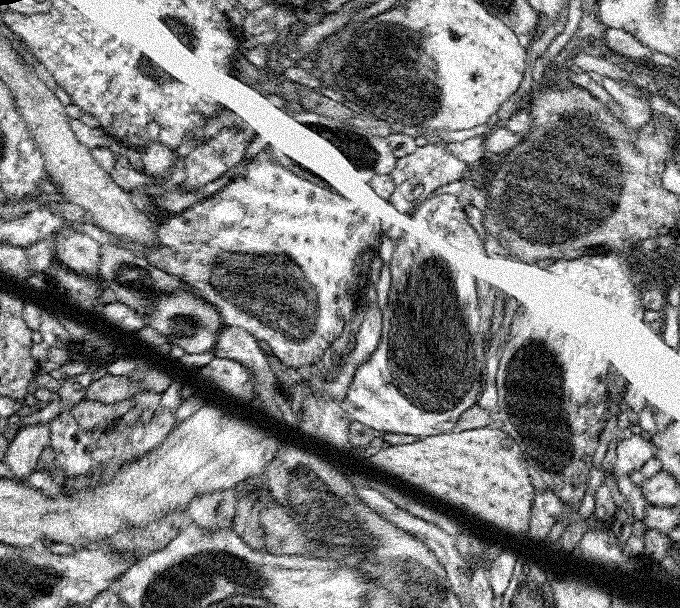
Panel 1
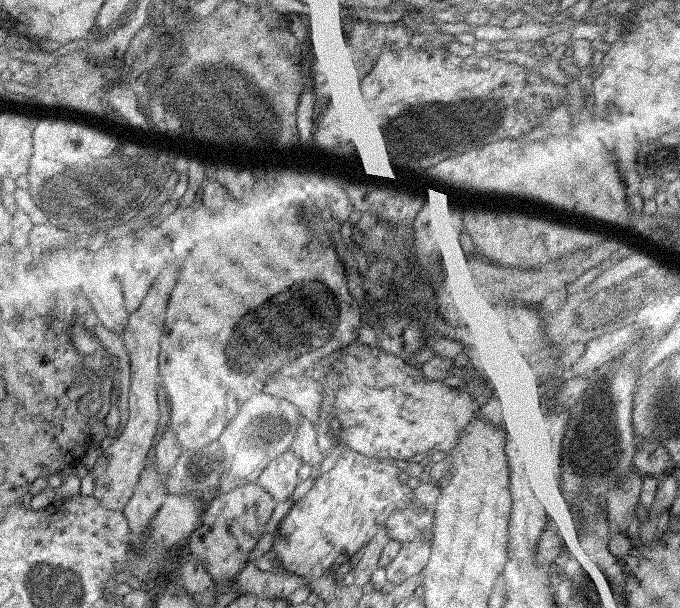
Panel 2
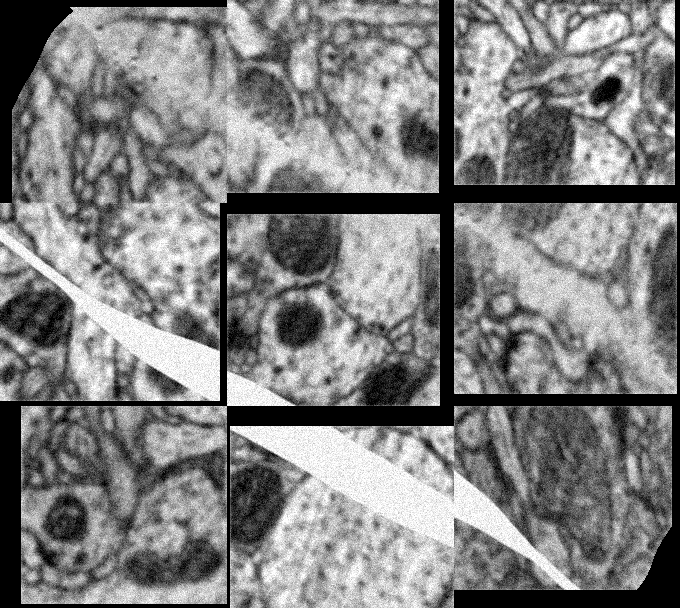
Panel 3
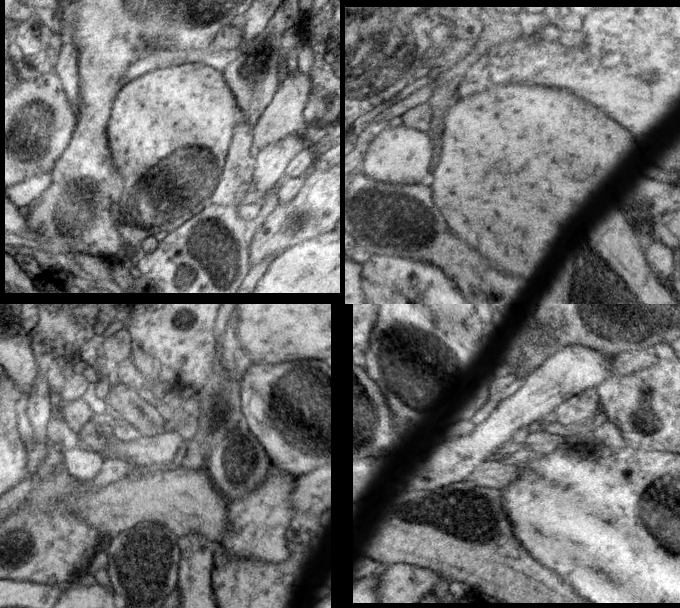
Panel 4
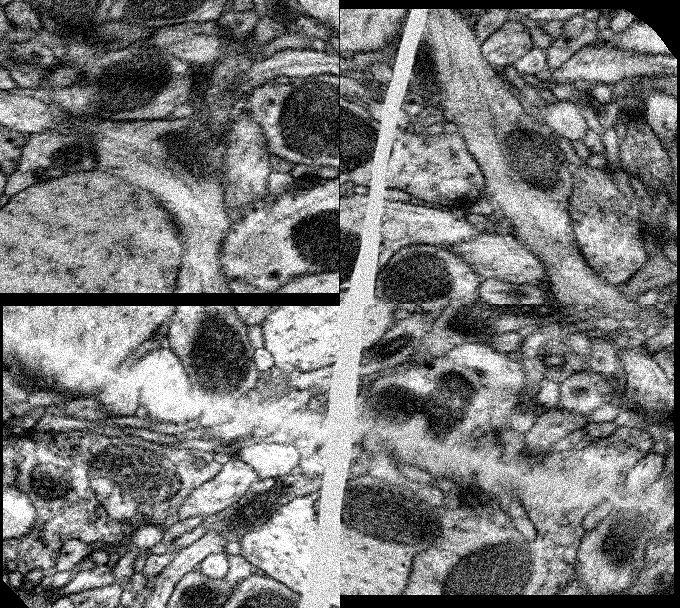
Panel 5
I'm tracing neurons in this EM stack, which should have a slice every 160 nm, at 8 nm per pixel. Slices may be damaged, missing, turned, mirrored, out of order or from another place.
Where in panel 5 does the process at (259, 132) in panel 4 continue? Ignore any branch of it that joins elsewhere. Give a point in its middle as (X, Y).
(237, 475)

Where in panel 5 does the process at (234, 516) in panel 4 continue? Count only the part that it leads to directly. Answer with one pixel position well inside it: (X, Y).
(495, 256)

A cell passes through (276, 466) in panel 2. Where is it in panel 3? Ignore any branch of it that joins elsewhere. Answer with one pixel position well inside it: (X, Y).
(291, 235)

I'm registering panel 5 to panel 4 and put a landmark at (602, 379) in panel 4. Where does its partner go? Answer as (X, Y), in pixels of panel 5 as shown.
(209, 24)

